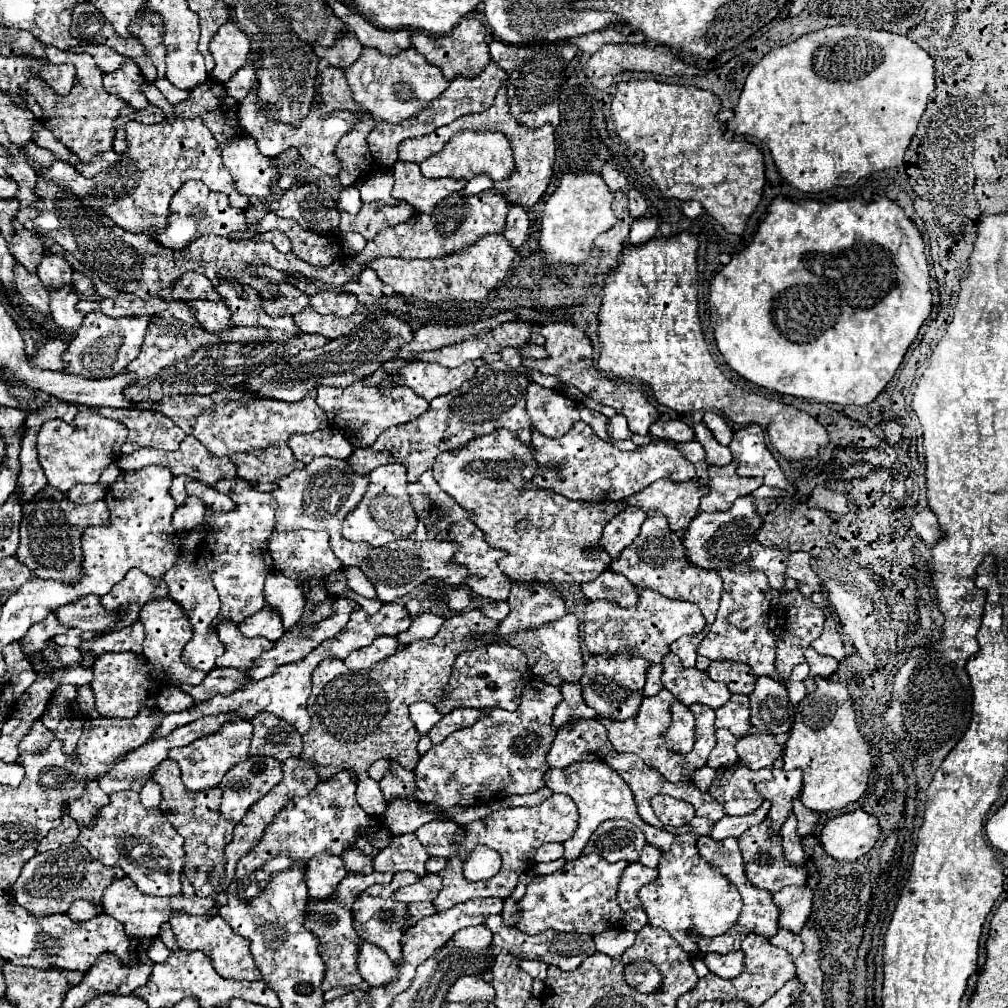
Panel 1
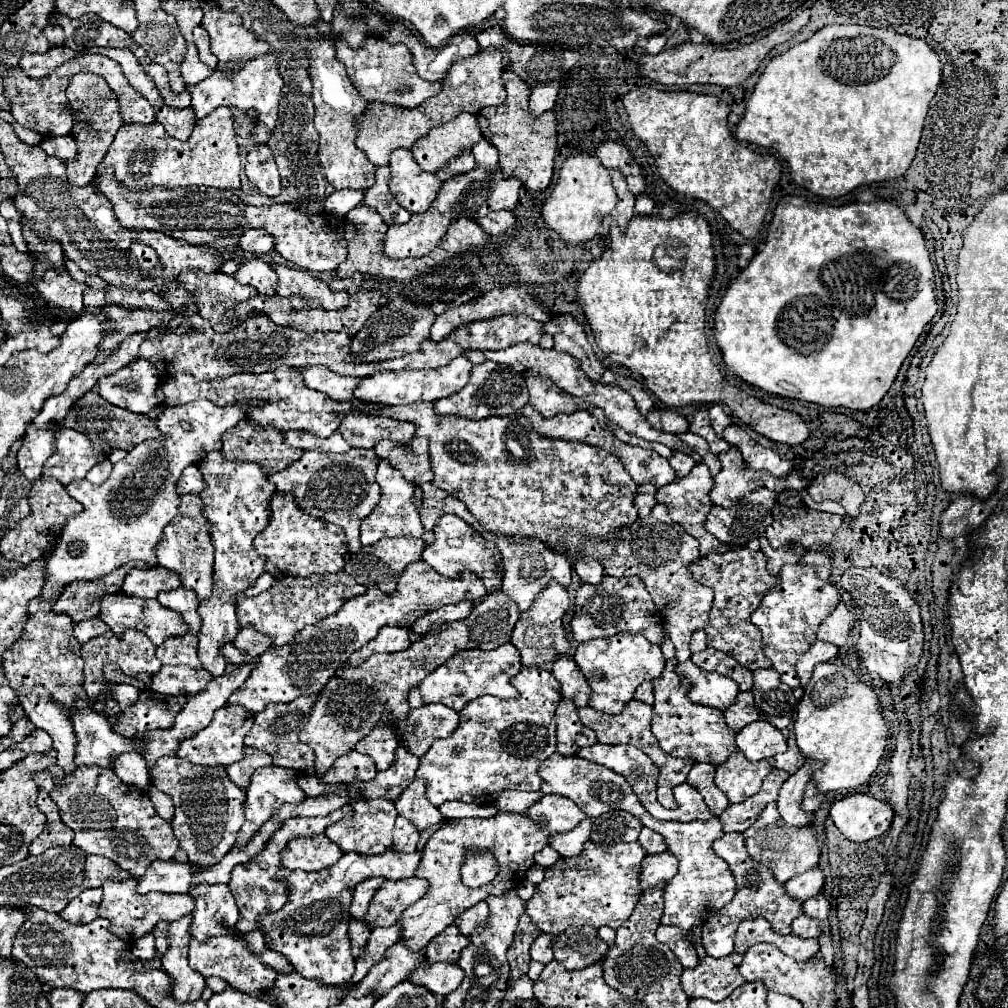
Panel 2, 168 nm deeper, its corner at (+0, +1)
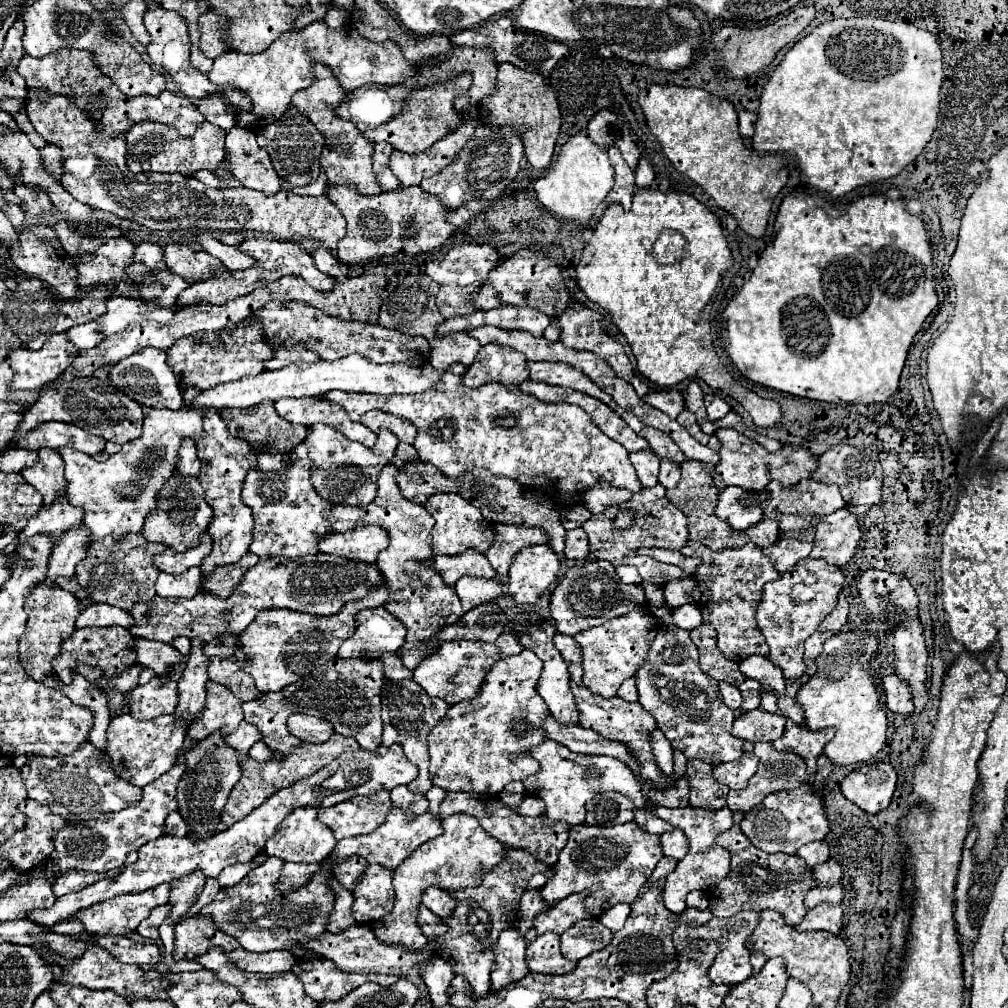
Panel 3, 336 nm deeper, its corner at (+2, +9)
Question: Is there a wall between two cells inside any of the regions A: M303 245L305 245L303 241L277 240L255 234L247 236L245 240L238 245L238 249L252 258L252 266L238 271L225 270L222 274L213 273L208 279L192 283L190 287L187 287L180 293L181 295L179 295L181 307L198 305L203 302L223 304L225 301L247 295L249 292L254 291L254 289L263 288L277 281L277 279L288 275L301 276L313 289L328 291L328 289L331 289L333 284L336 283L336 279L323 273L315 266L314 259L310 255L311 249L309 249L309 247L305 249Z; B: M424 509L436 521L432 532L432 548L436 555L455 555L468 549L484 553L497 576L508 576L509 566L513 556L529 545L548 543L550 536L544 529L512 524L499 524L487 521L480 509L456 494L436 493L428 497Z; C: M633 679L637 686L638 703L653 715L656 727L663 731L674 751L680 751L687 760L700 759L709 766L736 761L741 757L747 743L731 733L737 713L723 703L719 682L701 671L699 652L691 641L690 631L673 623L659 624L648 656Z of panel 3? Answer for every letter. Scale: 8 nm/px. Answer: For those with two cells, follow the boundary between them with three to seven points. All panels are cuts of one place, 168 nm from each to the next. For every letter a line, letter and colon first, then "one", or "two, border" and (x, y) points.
A: one
B: two, border (492, 524), (492, 541), (488, 549), (483, 552)
C: one

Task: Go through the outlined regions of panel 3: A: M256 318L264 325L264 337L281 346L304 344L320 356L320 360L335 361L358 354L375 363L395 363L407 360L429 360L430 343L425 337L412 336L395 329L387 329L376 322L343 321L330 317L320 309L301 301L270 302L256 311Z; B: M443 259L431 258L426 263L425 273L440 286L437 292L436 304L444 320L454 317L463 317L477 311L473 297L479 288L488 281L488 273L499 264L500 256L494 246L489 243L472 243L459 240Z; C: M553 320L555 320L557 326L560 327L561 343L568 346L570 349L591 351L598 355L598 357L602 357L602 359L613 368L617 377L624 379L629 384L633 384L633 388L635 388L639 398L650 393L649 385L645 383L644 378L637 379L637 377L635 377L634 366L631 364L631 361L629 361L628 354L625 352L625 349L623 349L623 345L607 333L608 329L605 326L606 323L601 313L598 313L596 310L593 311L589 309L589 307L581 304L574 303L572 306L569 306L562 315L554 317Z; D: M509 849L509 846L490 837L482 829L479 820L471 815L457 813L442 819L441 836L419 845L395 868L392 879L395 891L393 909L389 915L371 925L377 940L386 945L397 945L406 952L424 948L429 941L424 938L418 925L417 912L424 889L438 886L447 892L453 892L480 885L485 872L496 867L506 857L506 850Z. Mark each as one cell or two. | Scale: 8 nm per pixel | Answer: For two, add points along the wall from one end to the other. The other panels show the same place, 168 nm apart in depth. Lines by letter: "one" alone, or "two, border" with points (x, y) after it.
A: one
B: one
C: one
D: one

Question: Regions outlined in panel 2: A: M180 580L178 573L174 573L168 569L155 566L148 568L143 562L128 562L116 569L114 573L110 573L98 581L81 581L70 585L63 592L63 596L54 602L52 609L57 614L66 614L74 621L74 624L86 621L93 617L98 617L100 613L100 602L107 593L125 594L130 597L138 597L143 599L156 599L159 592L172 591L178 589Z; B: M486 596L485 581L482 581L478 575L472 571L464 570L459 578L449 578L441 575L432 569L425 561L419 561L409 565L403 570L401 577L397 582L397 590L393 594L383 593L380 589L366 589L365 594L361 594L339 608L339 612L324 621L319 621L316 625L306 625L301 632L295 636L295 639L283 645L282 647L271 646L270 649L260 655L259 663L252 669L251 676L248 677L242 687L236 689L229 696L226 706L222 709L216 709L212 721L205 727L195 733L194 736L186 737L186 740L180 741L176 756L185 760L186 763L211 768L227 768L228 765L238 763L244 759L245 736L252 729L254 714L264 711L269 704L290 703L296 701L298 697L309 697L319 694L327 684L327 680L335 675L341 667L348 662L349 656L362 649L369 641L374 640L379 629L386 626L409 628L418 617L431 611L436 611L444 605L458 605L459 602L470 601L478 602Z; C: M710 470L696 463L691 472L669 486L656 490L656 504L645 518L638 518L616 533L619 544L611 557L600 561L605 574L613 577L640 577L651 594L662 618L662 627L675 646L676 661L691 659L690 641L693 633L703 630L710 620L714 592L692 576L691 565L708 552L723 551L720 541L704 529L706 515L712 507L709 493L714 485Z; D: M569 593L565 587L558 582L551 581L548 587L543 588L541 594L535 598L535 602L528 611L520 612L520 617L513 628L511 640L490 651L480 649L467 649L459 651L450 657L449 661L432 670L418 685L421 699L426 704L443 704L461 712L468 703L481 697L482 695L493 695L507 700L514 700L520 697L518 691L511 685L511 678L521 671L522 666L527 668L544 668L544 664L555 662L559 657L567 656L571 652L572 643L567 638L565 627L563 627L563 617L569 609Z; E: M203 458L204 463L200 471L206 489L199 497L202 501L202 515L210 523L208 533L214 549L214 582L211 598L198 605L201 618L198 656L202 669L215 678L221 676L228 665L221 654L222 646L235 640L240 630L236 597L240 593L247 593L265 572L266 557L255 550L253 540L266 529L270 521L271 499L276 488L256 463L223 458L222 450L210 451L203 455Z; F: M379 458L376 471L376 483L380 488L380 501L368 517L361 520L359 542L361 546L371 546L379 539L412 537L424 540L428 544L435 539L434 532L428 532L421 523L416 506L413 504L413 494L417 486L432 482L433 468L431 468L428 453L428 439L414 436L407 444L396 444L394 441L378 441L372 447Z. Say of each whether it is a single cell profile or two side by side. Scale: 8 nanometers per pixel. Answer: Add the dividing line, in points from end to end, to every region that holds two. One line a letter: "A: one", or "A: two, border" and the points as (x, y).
A: two, border (146, 567), (135, 567), (124, 577), (121, 584), (122, 593)
B: two, border (226, 706), (240, 704), (253, 714)
C: two, border (656, 503), (661, 503), (666, 508), (668, 516), (696, 540), (702, 555)
D: two, border (509, 642), (518, 651), (522, 665)
E: one
F: two, border (380, 460), (386, 459), (407, 480), (415, 485)

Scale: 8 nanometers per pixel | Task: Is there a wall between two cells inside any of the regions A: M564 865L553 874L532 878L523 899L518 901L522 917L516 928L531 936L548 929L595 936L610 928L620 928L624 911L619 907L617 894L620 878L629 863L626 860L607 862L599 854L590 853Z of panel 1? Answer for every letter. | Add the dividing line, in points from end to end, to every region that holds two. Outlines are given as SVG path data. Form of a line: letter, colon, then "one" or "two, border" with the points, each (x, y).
A: one

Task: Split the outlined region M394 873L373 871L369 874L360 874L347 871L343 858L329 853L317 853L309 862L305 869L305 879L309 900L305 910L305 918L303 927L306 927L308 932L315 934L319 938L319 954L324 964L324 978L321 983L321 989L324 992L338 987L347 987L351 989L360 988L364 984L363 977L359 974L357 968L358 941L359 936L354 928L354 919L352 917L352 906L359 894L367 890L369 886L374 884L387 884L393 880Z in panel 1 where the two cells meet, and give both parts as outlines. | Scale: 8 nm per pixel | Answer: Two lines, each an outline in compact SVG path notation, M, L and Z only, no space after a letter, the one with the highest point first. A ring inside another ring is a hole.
M317 853L305 869L308 897L312 900L325 900L347 874L343 858L329 853Z
M347 871L343 880L336 886L330 898L312 900L309 897L303 927L319 938L319 954L324 964L324 978L321 989L324 992L338 987L351 989L360 988L364 984L363 977L357 968L359 936L354 928L352 906L359 894L374 884L387 884L393 880L394 873L373 871L369 874L360 874Z

